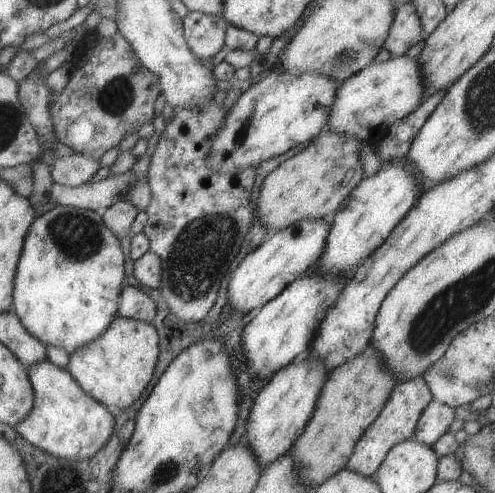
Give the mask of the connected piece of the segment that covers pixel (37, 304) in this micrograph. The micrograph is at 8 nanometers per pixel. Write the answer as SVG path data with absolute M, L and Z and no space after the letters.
M57 205L49 212L36 216L23 240L23 250L13 280L12 311L21 326L45 347L51 345L71 354L99 338L103 330L117 317L125 260L120 241L107 229L101 211Z

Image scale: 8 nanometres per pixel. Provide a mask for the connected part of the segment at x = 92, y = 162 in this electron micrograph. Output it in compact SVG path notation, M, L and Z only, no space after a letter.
M75 153L57 158L49 168L53 183L77 187L93 180L93 175L99 169L99 161L91 156Z

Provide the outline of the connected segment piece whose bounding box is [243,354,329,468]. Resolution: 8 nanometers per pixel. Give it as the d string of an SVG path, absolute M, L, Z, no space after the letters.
M305 354L279 368L255 396L253 407L245 422L243 437L247 440L251 452L257 456L261 468L273 462L275 458L287 454L295 440L303 433L315 410L321 386L325 384L328 372L321 360Z

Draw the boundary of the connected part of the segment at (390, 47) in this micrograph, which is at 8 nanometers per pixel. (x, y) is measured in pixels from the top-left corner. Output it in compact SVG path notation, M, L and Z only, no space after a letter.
M403 4L395 9L395 18L382 48L387 50L391 57L404 55L411 46L425 40L422 36L421 22L415 13L415 8Z

